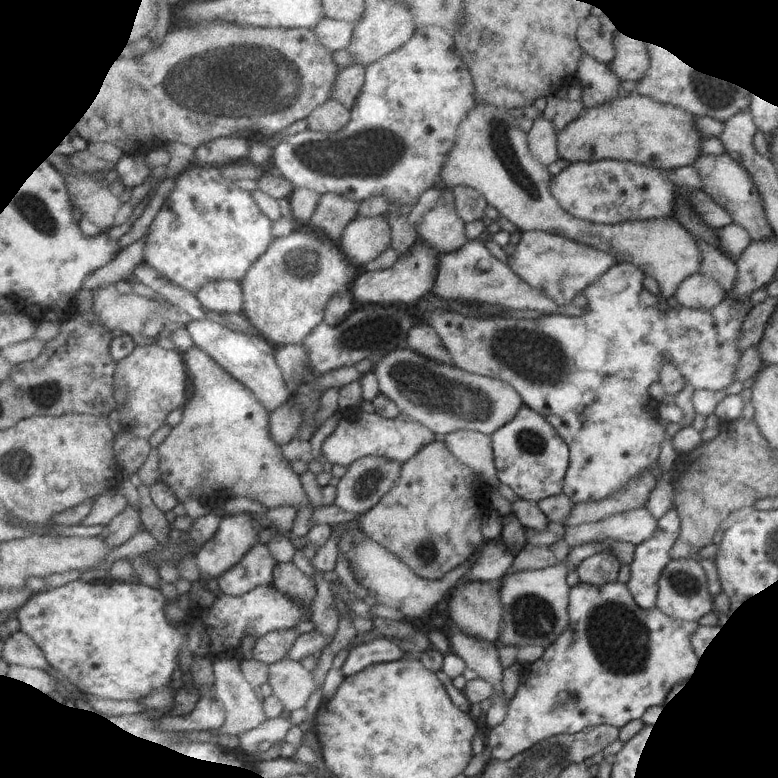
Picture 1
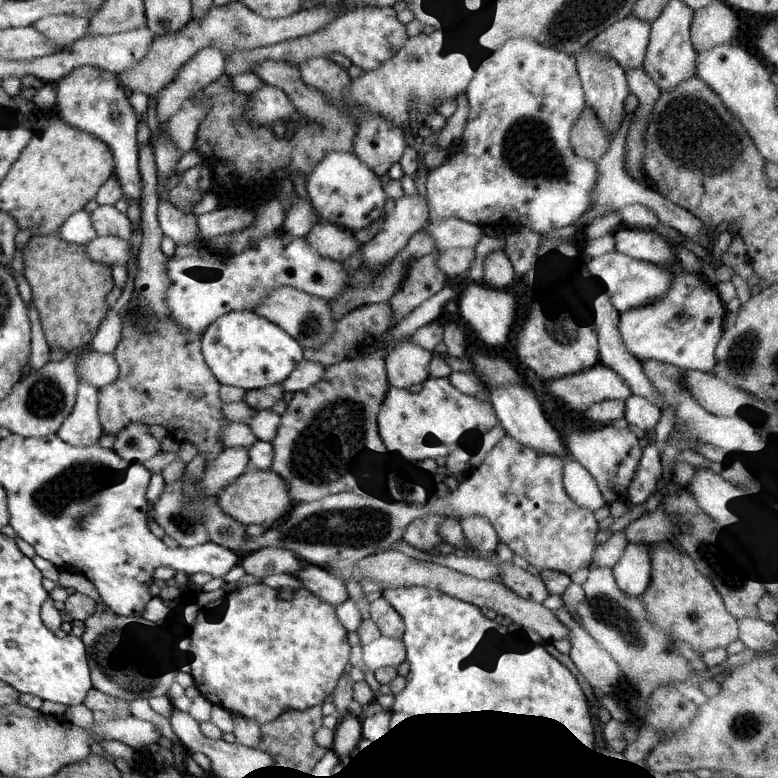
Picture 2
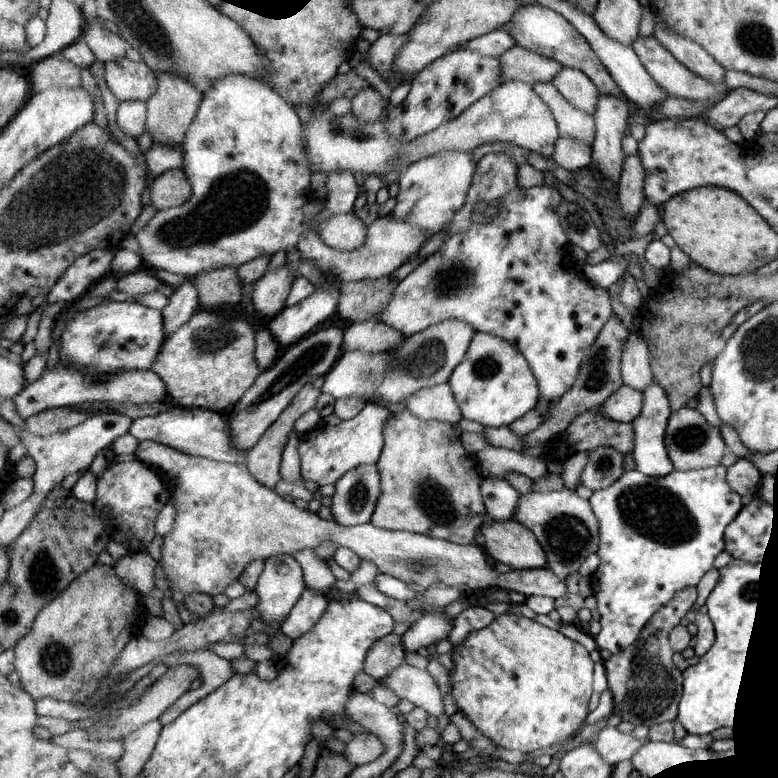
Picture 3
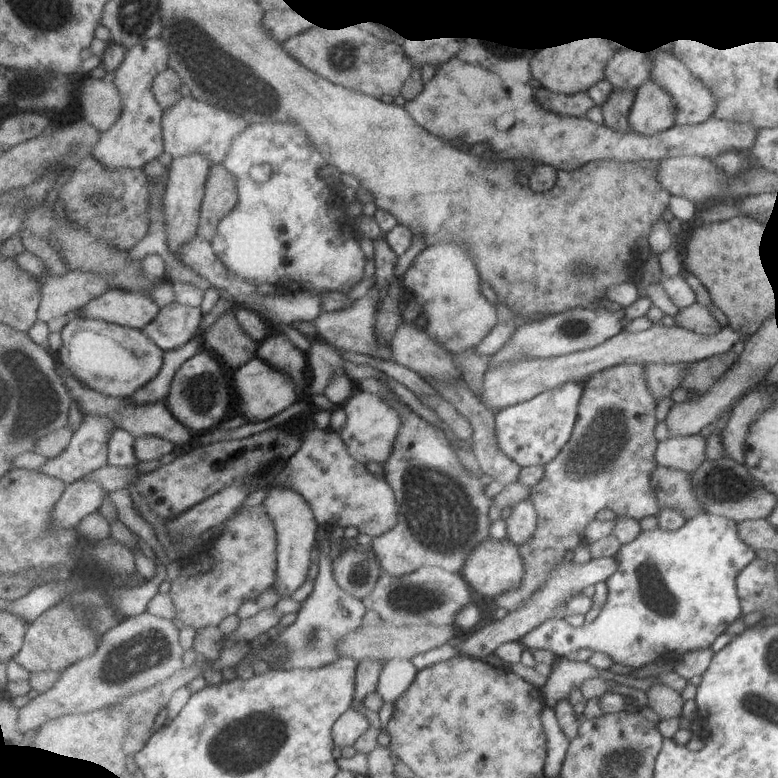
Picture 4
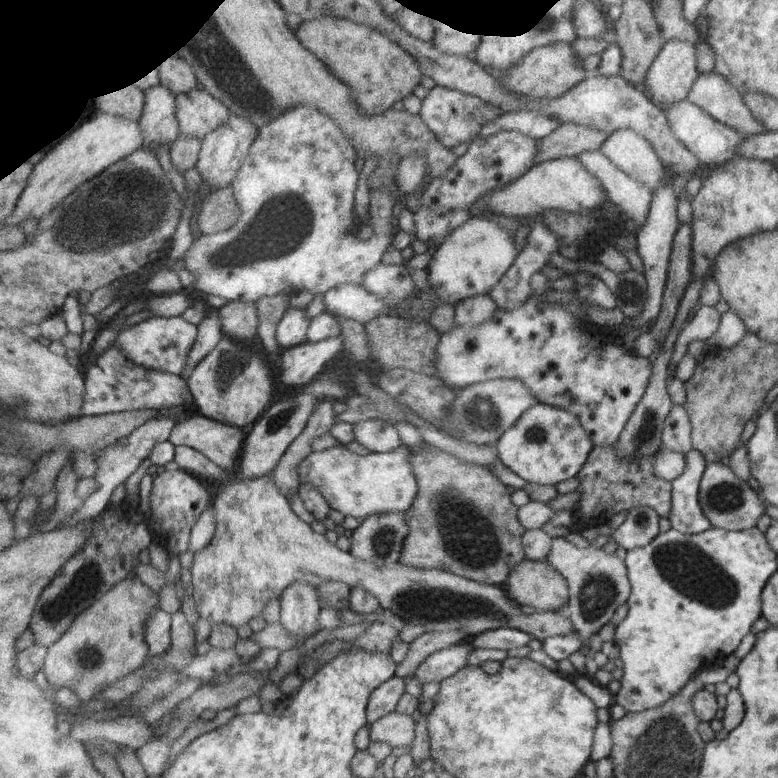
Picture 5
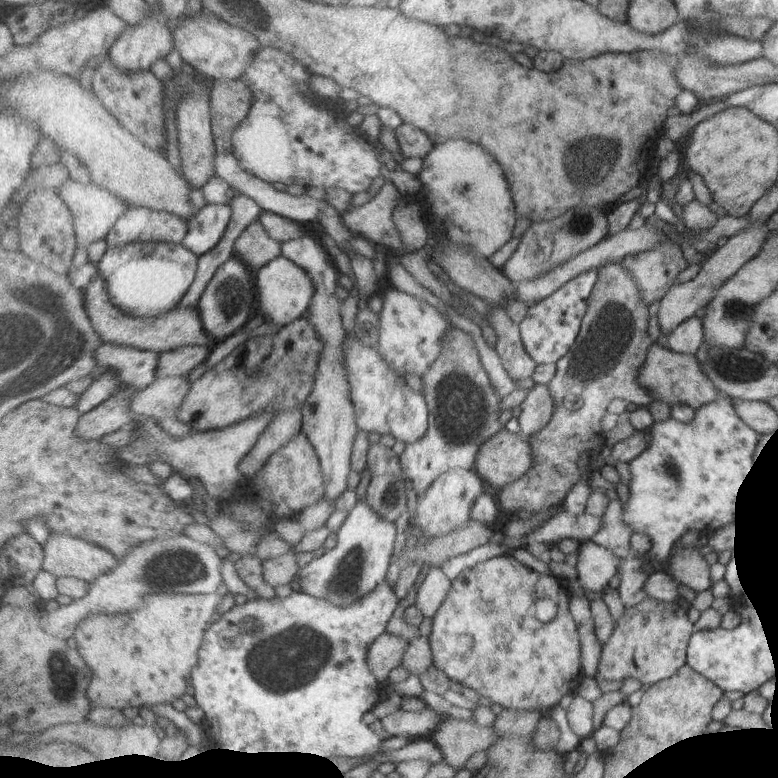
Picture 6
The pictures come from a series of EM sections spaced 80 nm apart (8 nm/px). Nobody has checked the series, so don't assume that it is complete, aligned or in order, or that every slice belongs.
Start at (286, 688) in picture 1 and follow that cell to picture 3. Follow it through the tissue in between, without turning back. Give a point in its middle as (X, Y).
(417, 686)

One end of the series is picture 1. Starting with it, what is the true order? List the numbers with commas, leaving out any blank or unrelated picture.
1, 3, 5, 2, 4, 6

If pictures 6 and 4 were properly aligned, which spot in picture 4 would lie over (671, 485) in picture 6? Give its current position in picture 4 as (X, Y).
(646, 602)

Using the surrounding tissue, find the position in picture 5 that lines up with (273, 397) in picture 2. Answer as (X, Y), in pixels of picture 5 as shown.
(524, 488)

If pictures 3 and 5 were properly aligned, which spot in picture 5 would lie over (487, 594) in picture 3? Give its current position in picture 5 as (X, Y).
(500, 636)

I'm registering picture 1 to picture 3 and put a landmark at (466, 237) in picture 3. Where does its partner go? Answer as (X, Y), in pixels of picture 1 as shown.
(556, 326)

